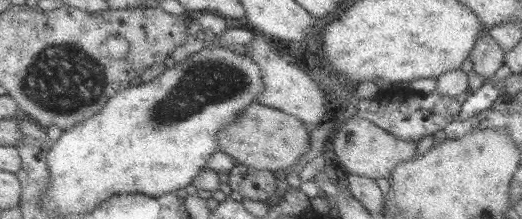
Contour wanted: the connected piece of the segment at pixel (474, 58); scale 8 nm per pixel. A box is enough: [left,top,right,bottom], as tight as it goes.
[469,33,503,79]

